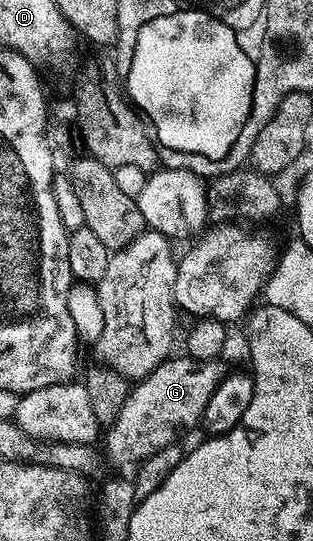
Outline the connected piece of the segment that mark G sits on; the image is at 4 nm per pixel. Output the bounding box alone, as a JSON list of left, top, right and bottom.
[105,356,223,467]

